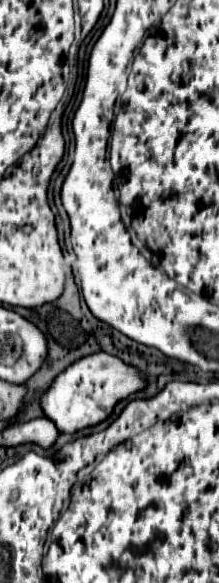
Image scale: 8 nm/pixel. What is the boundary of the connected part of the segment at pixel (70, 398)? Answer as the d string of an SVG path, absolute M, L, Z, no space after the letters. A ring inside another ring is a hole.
M100 351L94 355L82 357L70 363L66 369L62 369L54 377L50 387L42 393L40 407L44 415L56 423L58 431L74 433L74 431L80 431L84 427L104 421L120 399L126 399L134 391L142 389L142 385L144 381L134 367L128 367L118 357Z

